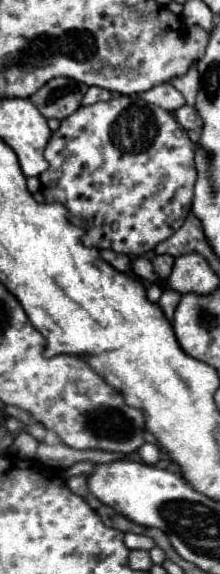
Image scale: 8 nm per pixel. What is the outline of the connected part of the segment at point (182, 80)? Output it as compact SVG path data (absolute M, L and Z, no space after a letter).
M191 65L191 69L187 71L187 75L183 77L177 77L171 81L175 89L179 89L183 95L185 95L185 101L187 105L195 105L195 97L197 97L197 85L199 85L199 73L197 73L197 67Z

